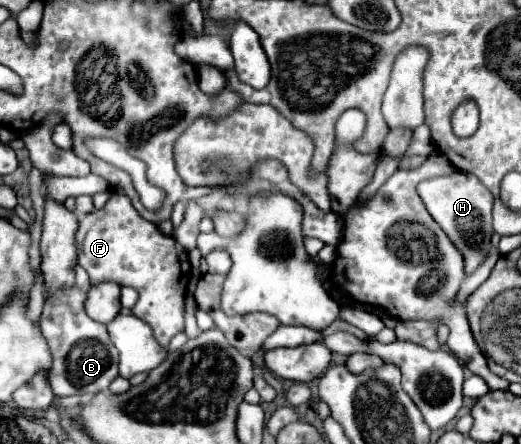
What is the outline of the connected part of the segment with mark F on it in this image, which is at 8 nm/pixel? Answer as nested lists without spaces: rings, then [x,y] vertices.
[[[114,192],[112,198],[106,202],[104,208],[94,210],[80,218],[80,228],[78,228],[78,264],[88,272],[90,282],[116,282],[120,286],[130,286],[138,290],[140,298],[138,304],[132,308],[132,312],[150,324],[154,338],[162,348],[168,348],[170,340],[184,330],[184,296],[186,296],[186,286],[192,274],[190,262],[188,262],[188,252],[174,242],[172,236],[164,236],[152,222],[144,220],[132,206],[130,198],[124,194]]]

